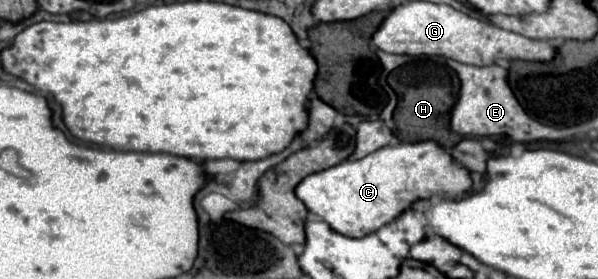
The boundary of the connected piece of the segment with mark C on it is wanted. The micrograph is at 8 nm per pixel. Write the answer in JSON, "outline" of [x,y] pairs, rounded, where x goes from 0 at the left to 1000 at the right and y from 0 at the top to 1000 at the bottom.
{"outline":[[[714,502],[640,523],[604,573],[574,573],[547,609],[517,624],[497,659],[493,703],[520,767],[543,789],[560,832],[587,853],[607,853],[667,781],[697,710],[747,710],[774,695],[784,674],[784,616],[768,602],[751,545]]]}

